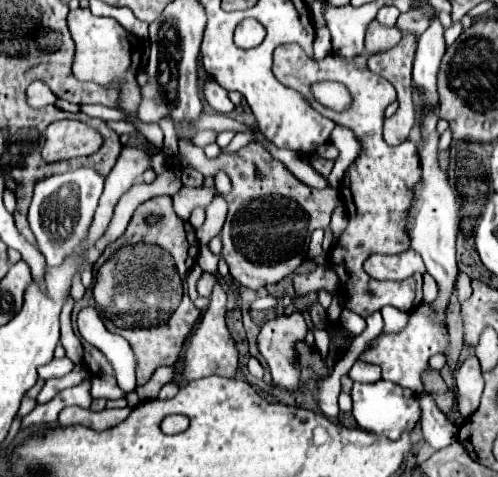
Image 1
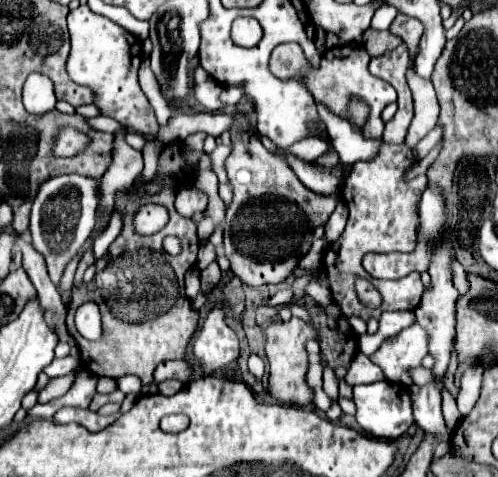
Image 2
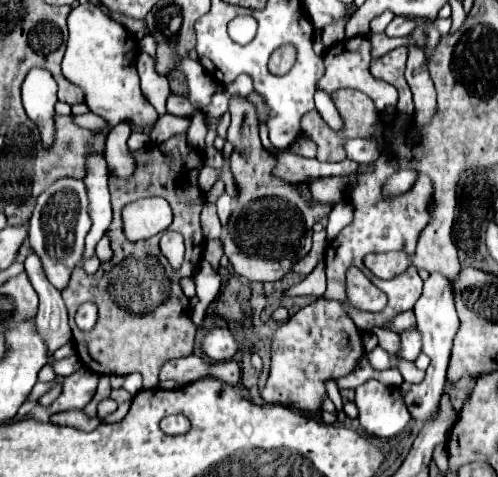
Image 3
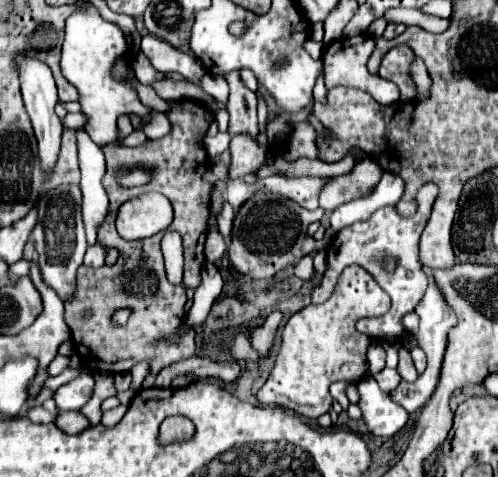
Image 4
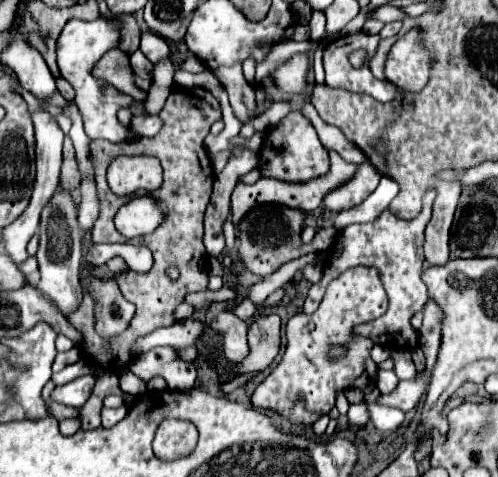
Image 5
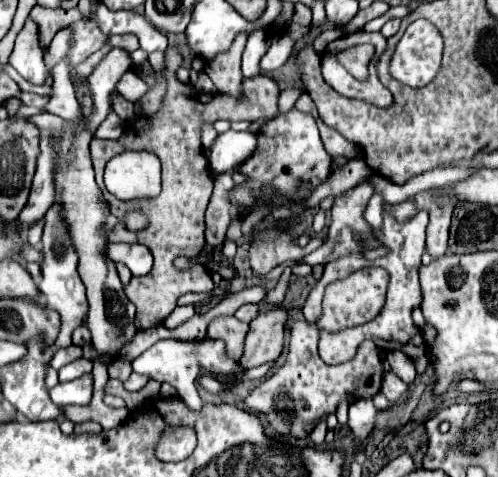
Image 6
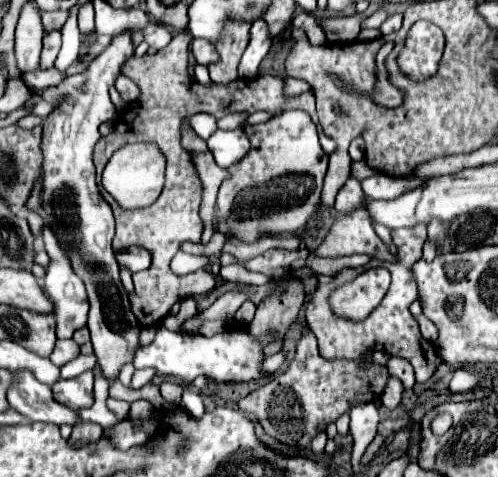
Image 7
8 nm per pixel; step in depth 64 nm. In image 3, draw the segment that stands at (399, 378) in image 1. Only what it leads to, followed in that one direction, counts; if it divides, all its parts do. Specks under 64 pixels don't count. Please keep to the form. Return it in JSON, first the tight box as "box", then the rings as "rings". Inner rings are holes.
{"box":[366,328,422,370],"rings":[[[412,328],[400,334],[400,348],[394,354],[398,360],[408,360],[408,362],[416,362],[416,358],[422,352],[422,340],[420,340],[420,330]],[[374,348],[370,354],[366,354],[366,358],[370,360],[370,364],[376,368],[376,370],[388,370],[388,368],[392,368],[392,364],[390,364],[390,360],[392,360],[392,356],[384,350],[384,348]]]}

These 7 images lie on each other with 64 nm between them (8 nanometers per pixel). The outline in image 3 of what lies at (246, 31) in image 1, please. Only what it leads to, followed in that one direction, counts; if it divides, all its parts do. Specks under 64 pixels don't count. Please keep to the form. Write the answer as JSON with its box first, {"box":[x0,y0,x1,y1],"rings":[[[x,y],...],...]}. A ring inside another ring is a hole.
{"box":[228,16,256,44],"rings":[[[238,16],[228,24],[228,34],[238,44],[248,44],[252,38],[256,38],[256,20],[252,16]]]}

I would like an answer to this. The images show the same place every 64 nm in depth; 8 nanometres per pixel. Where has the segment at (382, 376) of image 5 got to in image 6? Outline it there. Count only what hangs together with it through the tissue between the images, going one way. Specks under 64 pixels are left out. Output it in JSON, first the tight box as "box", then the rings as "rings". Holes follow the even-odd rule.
{"box":[380,372,406,400],"rings":[[[385,372],[380,391],[388,396],[388,400],[396,400],[400,392],[406,390],[406,384],[398,380],[392,372]]]}

